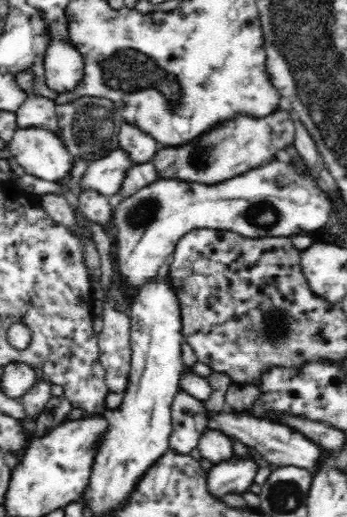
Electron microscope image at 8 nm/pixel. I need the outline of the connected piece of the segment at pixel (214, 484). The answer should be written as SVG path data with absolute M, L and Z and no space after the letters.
M235 455L232 458L215 464L207 472L206 486L208 492L216 499L228 494L242 494L248 490L259 469L251 458Z

